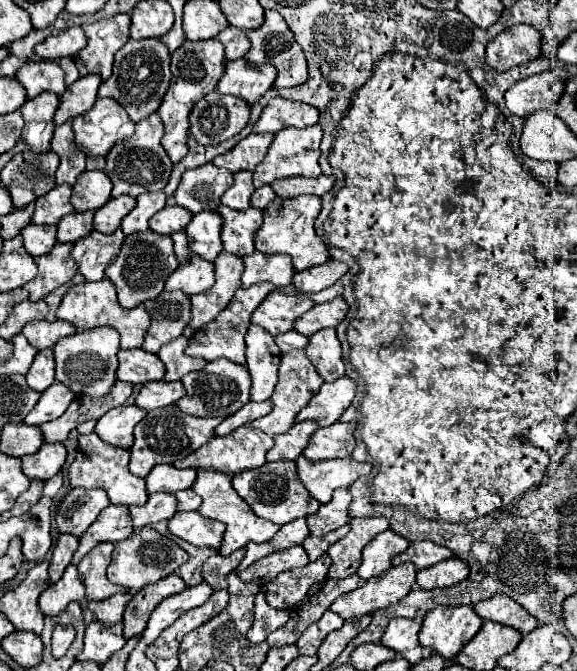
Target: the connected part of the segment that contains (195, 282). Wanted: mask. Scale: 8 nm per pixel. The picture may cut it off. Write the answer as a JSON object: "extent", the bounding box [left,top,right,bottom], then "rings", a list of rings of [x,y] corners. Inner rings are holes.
{"extent":[165,231,213,295],"rings":[[[177,231],[171,235],[175,241],[175,253],[181,265],[169,275],[165,289],[181,289],[187,295],[201,293],[213,285],[213,263],[189,253],[185,231]]]}

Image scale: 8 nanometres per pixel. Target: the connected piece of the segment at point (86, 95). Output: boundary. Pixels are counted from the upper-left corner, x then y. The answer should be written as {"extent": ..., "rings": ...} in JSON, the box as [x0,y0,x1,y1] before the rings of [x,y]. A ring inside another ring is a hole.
{"extent":[55,75,101,125],"rings":[[[85,75],[77,79],[73,85],[67,87],[67,91],[61,95],[61,105],[55,111],[55,125],[61,125],[85,111],[89,111],[95,105],[97,89],[101,85],[99,75]]]}

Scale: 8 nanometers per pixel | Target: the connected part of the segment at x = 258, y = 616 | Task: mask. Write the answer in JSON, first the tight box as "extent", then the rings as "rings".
{"extent":[245,593,289,643],"rings":[[[257,593],[257,597],[255,597],[255,619],[253,619],[253,625],[245,637],[251,643],[261,643],[267,639],[269,633],[283,627],[287,623],[287,619],[289,619],[289,611],[271,609],[267,605],[263,593]]]}

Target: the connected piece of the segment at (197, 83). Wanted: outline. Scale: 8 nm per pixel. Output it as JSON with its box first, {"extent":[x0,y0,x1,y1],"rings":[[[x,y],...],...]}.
{"extent":[157,39,225,163],"rings":[[[187,39],[175,53],[171,53],[173,81],[171,81],[157,113],[159,113],[161,121],[165,123],[163,145],[165,145],[165,151],[169,153],[173,163],[177,163],[187,153],[189,113],[191,113],[193,105],[201,97],[205,97],[209,91],[215,89],[223,71],[225,71],[225,55],[223,55],[223,43],[219,39],[205,39],[205,41],[189,41]]]}

